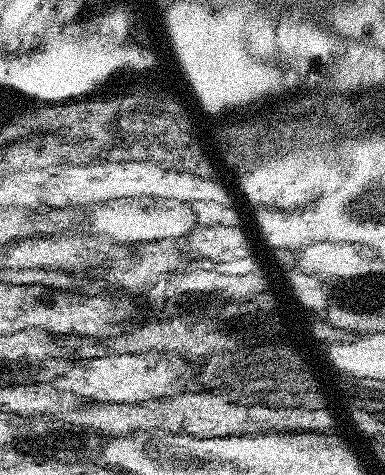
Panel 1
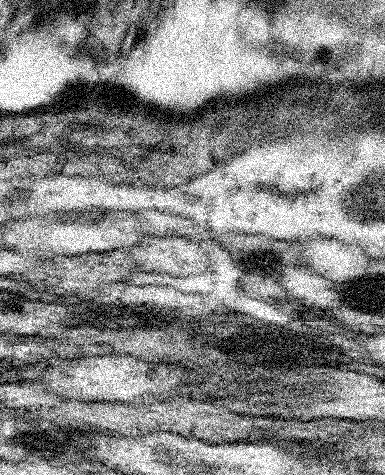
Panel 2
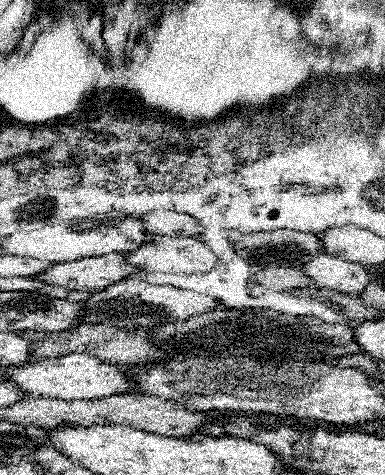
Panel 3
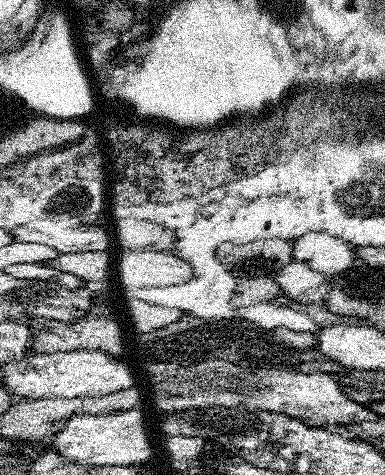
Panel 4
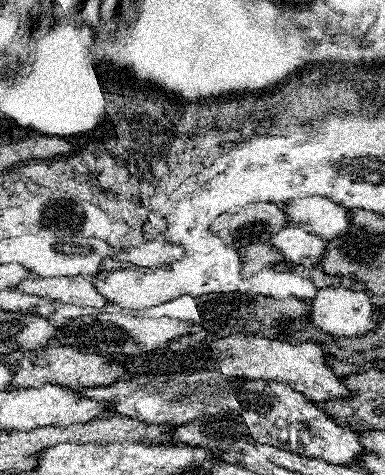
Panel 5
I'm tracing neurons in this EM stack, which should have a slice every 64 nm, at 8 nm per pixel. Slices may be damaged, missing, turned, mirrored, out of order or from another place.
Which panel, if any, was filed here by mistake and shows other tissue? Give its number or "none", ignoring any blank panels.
none

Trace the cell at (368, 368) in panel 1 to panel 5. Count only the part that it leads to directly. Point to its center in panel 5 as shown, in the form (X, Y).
(336, 311)

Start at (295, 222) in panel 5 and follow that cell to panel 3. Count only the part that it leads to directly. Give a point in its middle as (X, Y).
(364, 247)

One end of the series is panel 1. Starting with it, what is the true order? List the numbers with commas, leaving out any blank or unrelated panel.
1, 2, 3, 4, 5

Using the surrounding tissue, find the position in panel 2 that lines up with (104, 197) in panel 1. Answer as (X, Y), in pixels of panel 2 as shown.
(58, 211)

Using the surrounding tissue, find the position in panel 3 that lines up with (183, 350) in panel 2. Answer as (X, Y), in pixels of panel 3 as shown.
(163, 349)

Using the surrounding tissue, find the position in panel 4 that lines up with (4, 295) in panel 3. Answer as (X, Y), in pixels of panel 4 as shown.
(25, 281)

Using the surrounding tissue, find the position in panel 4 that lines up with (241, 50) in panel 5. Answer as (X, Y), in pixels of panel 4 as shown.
(246, 69)

